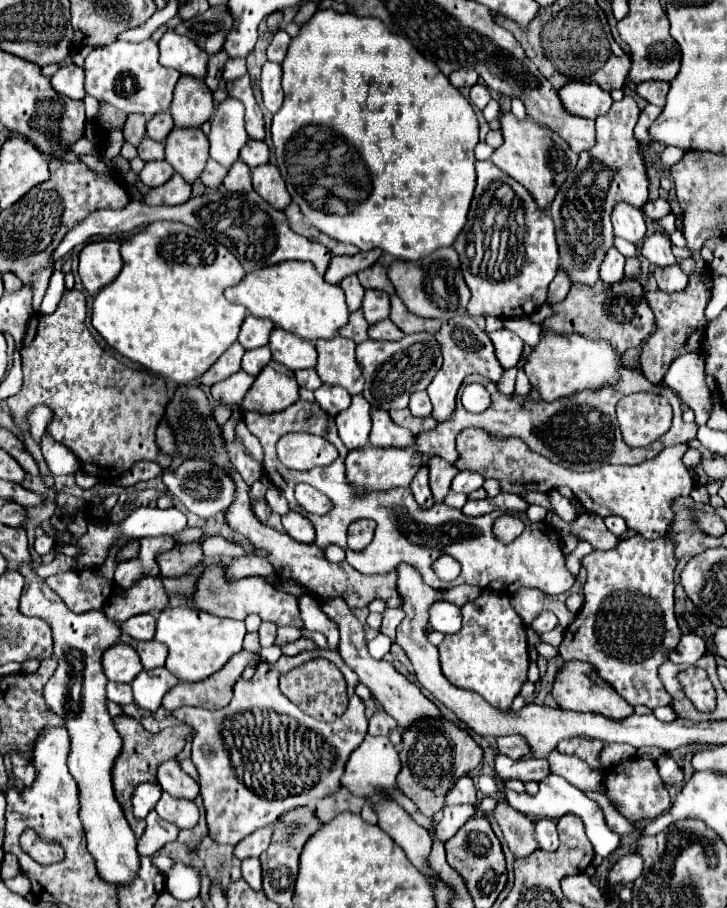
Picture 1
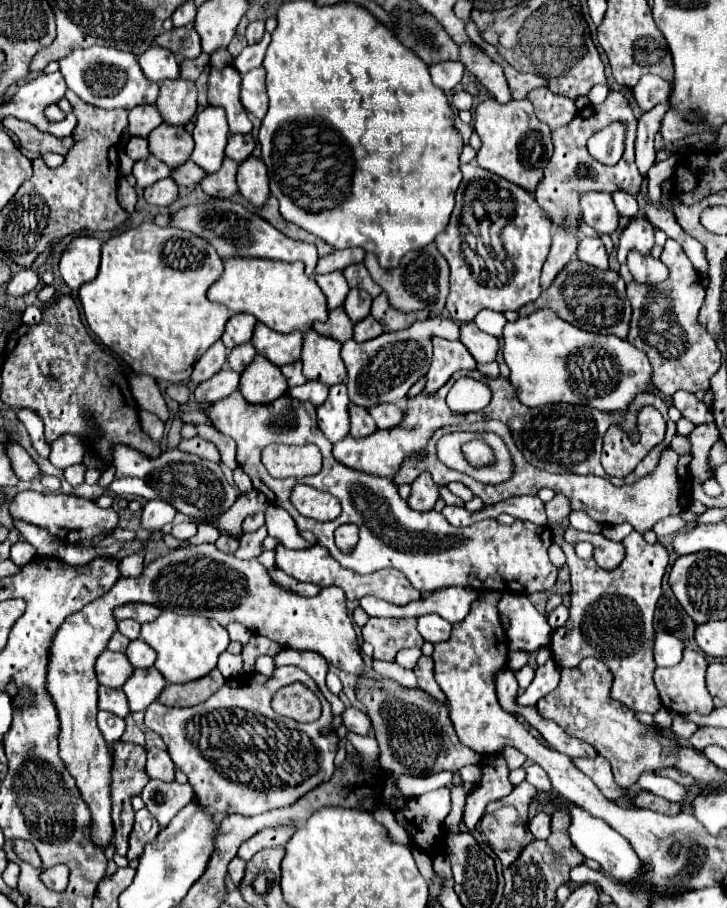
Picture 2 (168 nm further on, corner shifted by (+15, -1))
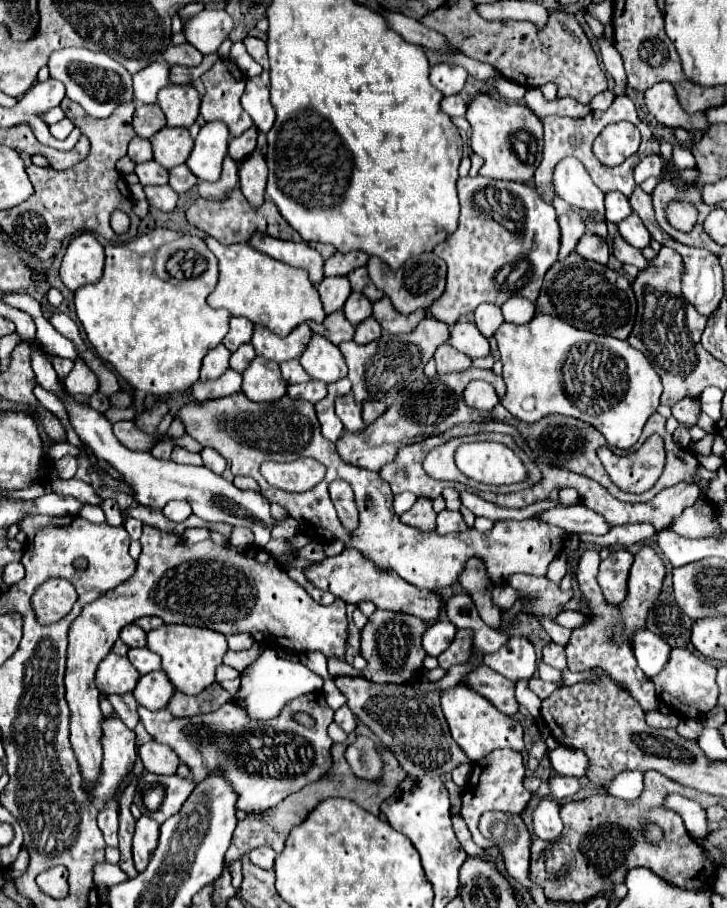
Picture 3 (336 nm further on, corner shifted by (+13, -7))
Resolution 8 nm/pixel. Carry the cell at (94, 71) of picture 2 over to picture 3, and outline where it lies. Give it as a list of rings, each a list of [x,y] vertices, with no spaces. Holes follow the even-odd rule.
[[[83,47],[59,49],[49,57],[47,67],[49,75],[65,85],[67,97],[79,103],[91,117],[107,117],[119,103],[133,99],[133,83],[129,71],[101,51],[89,51]]]

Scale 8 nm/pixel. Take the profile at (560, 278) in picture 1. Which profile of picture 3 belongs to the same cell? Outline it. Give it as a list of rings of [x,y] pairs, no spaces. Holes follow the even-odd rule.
[[[565,213],[559,215],[559,225],[561,225],[561,251],[559,251],[559,259],[565,259],[575,247],[579,237],[585,233],[585,223],[583,217],[579,213]]]

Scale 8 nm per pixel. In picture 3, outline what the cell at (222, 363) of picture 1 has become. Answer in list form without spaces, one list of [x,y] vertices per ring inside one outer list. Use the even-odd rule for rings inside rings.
[[[217,345],[215,349],[211,349],[203,359],[201,379],[209,381],[215,377],[221,377],[229,369],[229,357],[231,353],[225,349],[225,345]]]

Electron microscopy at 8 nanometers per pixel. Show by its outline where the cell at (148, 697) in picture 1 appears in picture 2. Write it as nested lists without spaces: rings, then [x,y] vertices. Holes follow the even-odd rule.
[[[135,669],[133,675],[123,685],[123,691],[129,699],[131,711],[145,711],[161,693],[161,689],[167,685],[165,677],[155,669]]]

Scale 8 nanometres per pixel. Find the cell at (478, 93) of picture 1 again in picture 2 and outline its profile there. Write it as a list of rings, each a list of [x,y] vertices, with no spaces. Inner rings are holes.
[[[457,91],[455,95],[453,95],[453,105],[461,111],[461,109],[471,109],[471,105],[473,105],[473,97],[471,97],[471,93],[467,93],[467,91]]]

